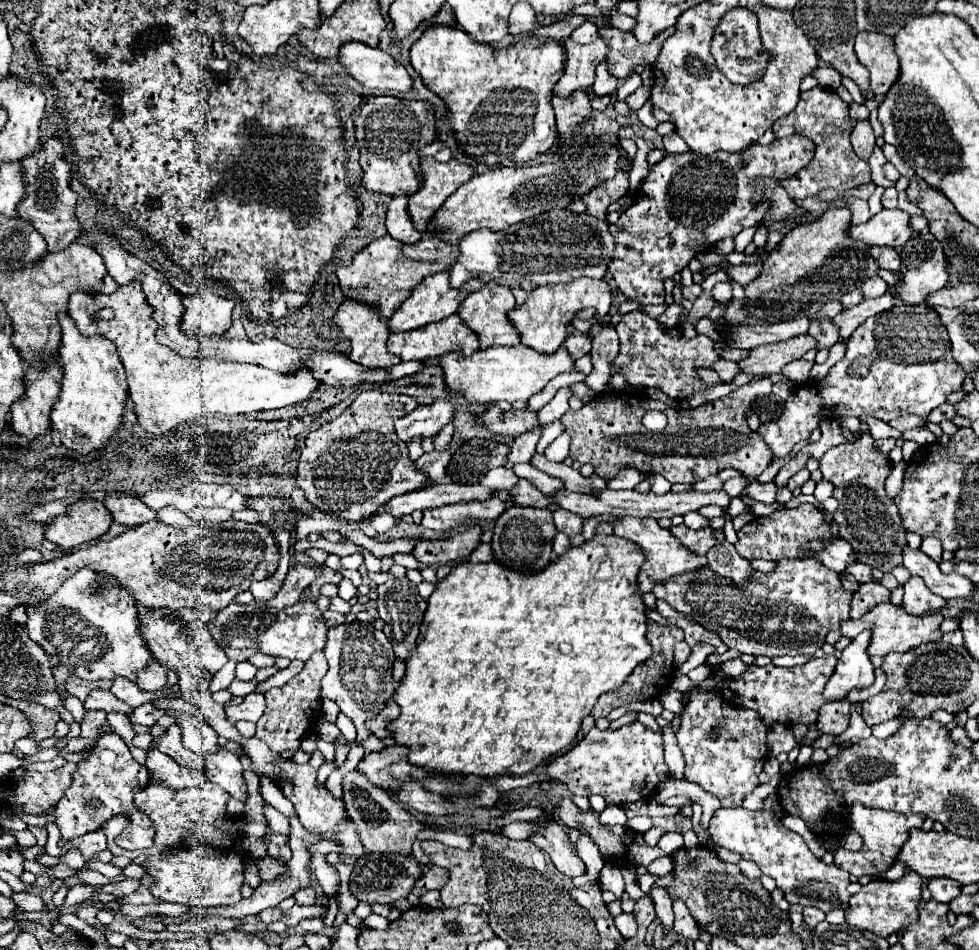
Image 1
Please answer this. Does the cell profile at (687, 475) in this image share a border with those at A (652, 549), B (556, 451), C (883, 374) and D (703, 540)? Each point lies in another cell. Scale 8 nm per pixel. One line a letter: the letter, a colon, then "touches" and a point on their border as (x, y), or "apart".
A: apart
B: touches (569, 441)
C: touches (765, 444)
D: apart

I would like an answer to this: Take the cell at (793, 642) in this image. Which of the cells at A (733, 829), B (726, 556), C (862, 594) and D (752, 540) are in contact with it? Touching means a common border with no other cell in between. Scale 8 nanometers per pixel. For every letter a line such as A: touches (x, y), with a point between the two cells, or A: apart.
A: apart
B: touches (727, 577)
C: touches (850, 605)
D: touches (792, 557)

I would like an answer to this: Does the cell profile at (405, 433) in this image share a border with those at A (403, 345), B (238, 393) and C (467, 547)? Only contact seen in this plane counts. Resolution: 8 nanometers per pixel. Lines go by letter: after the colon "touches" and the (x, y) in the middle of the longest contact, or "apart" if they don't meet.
A: apart
B: apart
C: apart

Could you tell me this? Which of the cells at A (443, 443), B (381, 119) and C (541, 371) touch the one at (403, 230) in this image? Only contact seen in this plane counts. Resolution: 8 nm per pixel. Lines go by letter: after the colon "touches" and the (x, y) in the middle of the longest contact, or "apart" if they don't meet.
A: apart
B: touches (399, 195)
C: apart

